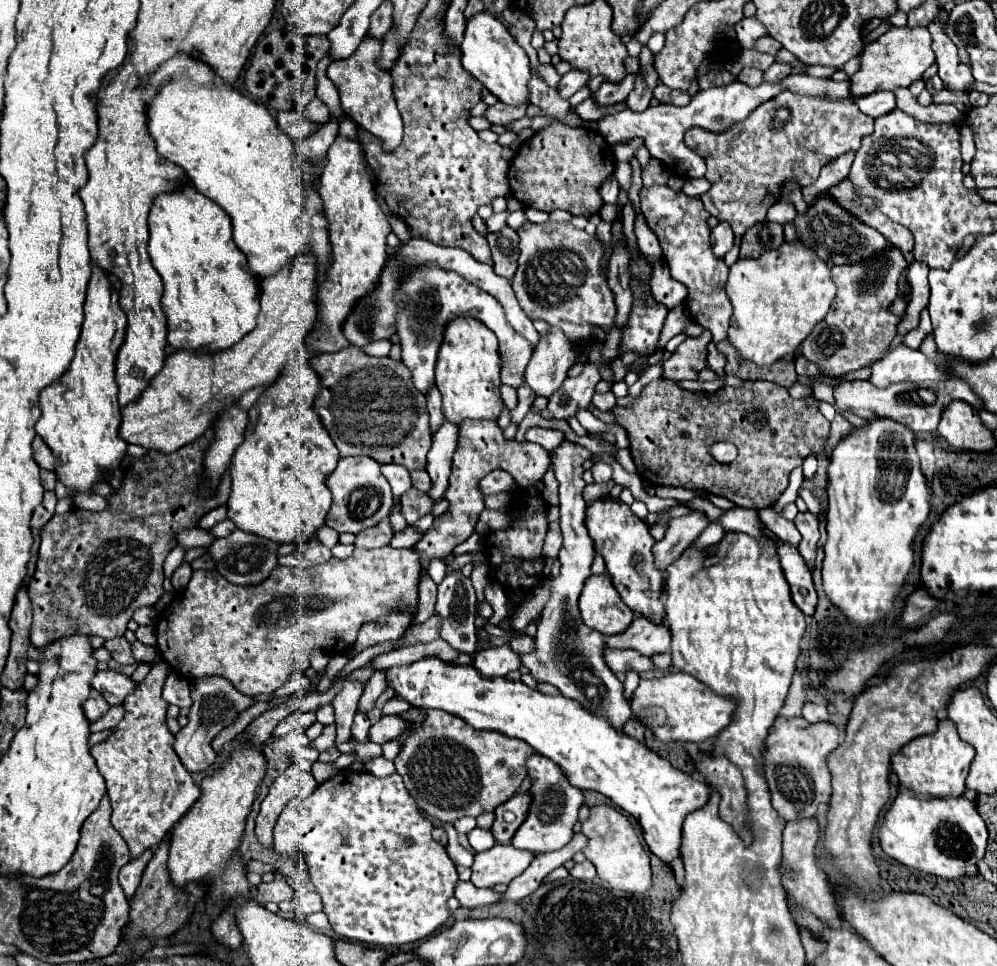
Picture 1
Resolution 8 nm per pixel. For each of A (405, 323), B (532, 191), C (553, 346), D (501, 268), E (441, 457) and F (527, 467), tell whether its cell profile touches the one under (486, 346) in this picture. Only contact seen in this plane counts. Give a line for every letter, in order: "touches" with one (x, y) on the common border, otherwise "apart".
A: touches (481, 322)
B: apart
C: apart
D: apart
E: touches (452, 420)
F: touches (478, 419)

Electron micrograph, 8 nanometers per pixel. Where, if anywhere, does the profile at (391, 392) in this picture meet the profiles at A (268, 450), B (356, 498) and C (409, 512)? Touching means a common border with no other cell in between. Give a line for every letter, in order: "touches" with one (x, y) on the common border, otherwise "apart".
A: touches (317, 411)
B: touches (363, 454)
C: touches (420, 490)

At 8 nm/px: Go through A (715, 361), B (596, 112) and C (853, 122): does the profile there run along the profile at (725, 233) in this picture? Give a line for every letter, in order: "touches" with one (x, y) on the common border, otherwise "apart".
A: apart
B: apart
C: touches (729, 226)

